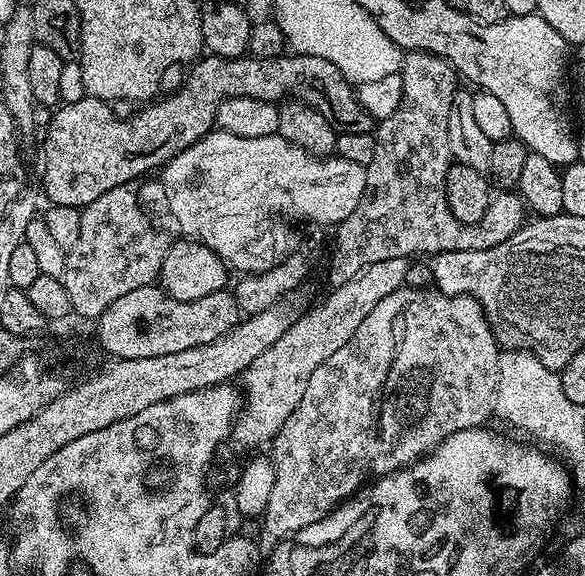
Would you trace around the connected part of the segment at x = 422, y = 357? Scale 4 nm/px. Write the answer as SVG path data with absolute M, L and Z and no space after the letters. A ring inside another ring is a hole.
M400 287L395 293L383 297L367 317L351 333L351 341L343 345L343 349L335 349L323 365L311 373L307 381L307 389L303 389L303 401L295 405L295 413L283 421L283 429L273 439L271 458L275 465L275 485L271 488L271 501L267 501L267 509L263 516L265 527L276 537L293 537L297 532L307 529L315 521L327 517L347 499L353 498L362 487L374 477L390 475L403 467L417 462L429 454L437 444L442 443L451 433L459 433L472 427L485 427L489 418L494 418L497 406L497 374L499 373L499 357L501 351L497 347L497 339L493 336L494 324L491 322L481 299L473 299L470 295L445 295L438 289L422 289L419 287Z

